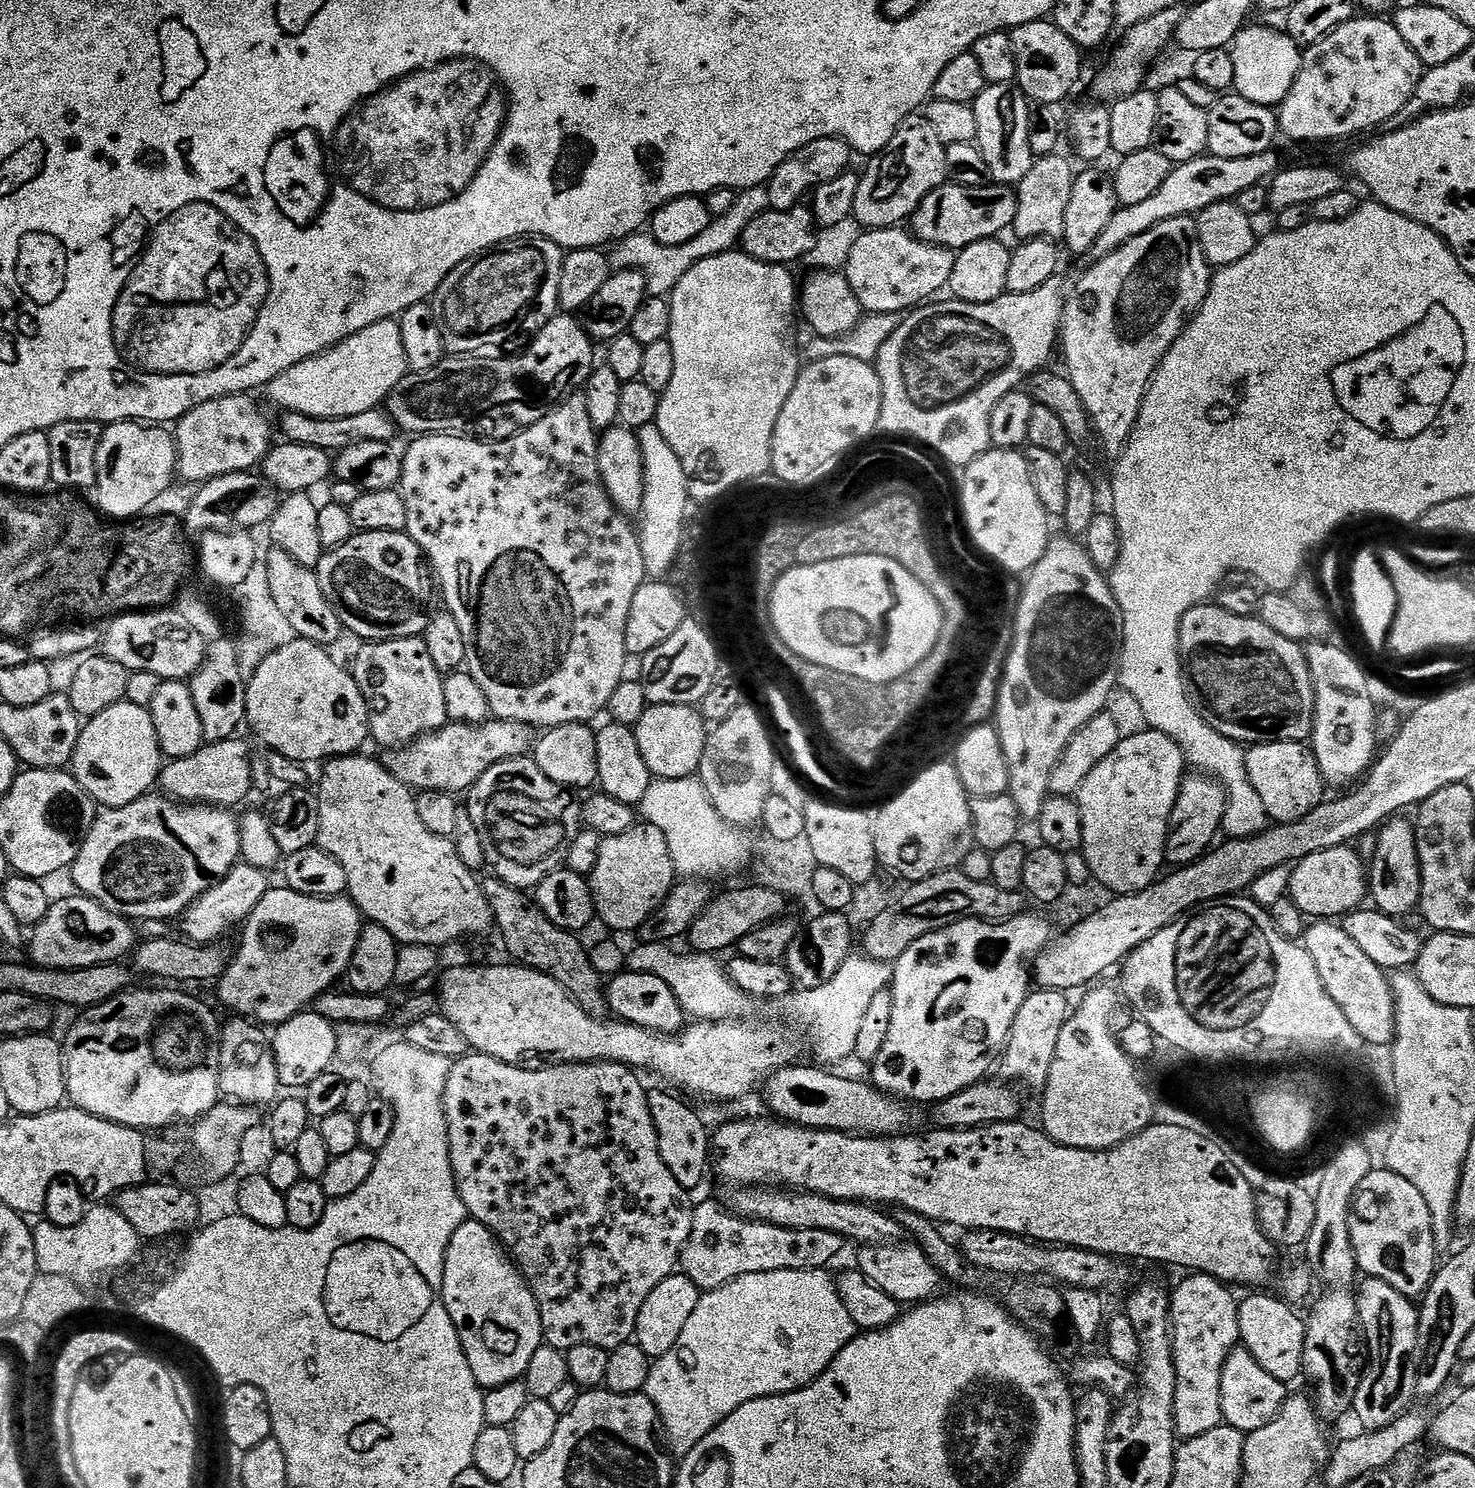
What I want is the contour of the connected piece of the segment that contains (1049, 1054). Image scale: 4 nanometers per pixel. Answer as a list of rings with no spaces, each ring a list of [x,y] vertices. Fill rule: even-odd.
[[[1040,988],[1029,991],[1026,1002],[1022,1002],[1022,1010],[1018,1010],[1018,1018],[1014,1018],[1012,1033],[1008,1045],[1004,1047],[1002,1068],[1009,1081],[1021,1080],[1036,1090],[1043,1089],[1050,1078],[1050,1066],[1054,1066],[1054,1050],[1058,1050],[1058,1034],[1062,1026],[1066,1026],[1070,1015],[1069,997],[1053,988]]]

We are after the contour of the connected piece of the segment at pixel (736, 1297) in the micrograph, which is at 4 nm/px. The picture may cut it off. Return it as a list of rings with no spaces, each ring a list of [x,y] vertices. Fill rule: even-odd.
[[[774,1270],[766,1274],[746,1274],[734,1278],[721,1288],[705,1291],[694,1314],[686,1322],[674,1350],[652,1360],[652,1369],[646,1394],[660,1415],[664,1425],[667,1447],[671,1455],[683,1458],[714,1430],[734,1410],[744,1408],[746,1402],[754,1402],[767,1396],[781,1396],[797,1392],[813,1384],[834,1362],[834,1358],[856,1335],[858,1329],[831,1271]]]

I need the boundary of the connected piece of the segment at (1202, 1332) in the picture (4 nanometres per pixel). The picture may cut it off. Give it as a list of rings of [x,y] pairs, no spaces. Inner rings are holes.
[[[1188,1274],[1175,1289],[1171,1289],[1172,1298],[1172,1345],[1174,1346],[1174,1366],[1178,1374],[1178,1386],[1174,1394],[1174,1418],[1176,1419],[1176,1435],[1181,1441],[1198,1438],[1198,1434],[1206,1434],[1206,1430],[1214,1430],[1224,1423],[1222,1414],[1222,1366],[1226,1366],[1226,1358],[1240,1344],[1240,1327],[1238,1314],[1240,1300],[1233,1289],[1224,1281],[1214,1276]]]

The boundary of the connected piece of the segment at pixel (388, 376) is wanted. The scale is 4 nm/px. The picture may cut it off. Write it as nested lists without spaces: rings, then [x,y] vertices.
[[[399,319],[379,320],[322,354],[282,370],[267,384],[266,393],[284,412],[310,414],[310,418],[350,418],[350,414],[381,407],[409,372]]]

